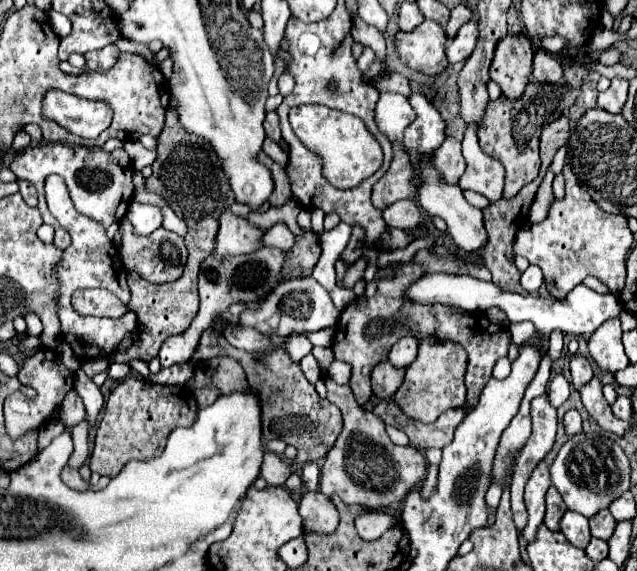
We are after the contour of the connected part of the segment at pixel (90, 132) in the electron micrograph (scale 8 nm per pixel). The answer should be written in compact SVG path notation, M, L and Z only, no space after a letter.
M49 90L43 98L43 118L55 122L81 122L81 138L97 138L111 124L109 106L75 98L63 90Z

